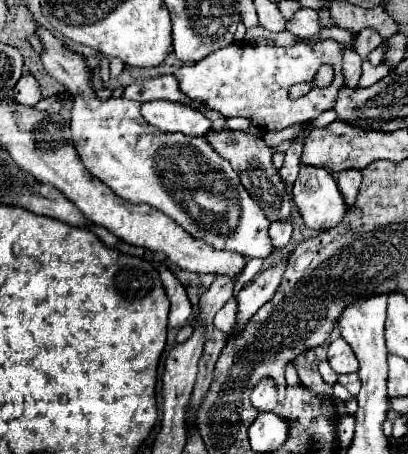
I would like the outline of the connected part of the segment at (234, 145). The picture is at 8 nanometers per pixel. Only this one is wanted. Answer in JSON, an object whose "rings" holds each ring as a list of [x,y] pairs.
{"rings":[[[228,131],[228,133],[208,133],[206,135],[208,143],[224,157],[230,161],[230,165],[236,169],[240,175],[242,185],[250,193],[250,197],[264,209],[264,215],[268,221],[290,221],[290,211],[292,211],[292,197],[286,191],[284,183],[276,177],[276,167],[272,165],[272,149],[264,145],[260,137],[240,133],[240,131]]]}

